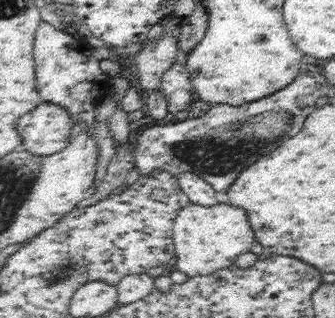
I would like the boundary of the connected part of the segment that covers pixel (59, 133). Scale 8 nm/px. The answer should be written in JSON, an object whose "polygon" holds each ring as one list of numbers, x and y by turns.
{"polygon":[[42,103,18,119,18,133,24,149,42,157,63,150,71,140,72,127,70,112,50,103]]}

